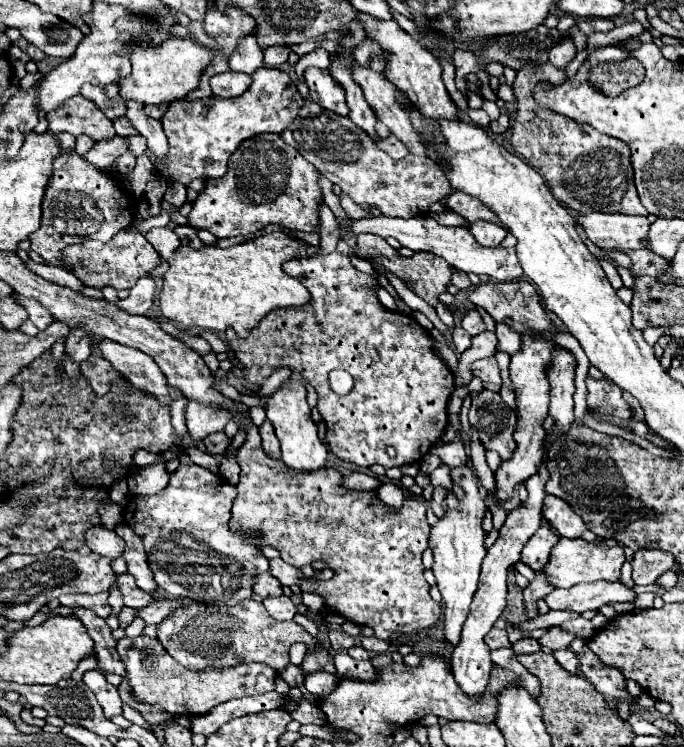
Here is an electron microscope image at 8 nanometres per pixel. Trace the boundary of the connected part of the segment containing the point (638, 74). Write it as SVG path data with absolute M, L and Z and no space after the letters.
M626 58L618 64L602 64L602 70L590 70L590 82L606 96L616 96L622 90L640 84L642 78L644 66L632 58Z

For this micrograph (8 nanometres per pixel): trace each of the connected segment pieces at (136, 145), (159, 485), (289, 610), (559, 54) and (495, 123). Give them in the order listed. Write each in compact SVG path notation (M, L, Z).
M140 134L128 136L128 150L130 150L134 156L142 156L144 150L146 150L146 140L144 140L144 136L140 136Z
M164 462L160 464L150 464L150 466L142 466L136 468L130 478L128 478L128 488L134 496L152 496L156 492L160 492L166 484L168 484L168 472L164 468Z
M278 596L278 598L268 598L264 600L264 606L268 610L268 614L278 620L278 622L286 622L292 620L294 614L298 612L298 608L294 606L294 602L288 596Z
M564 36L550 48L550 64L556 68L566 68L566 64L576 56L576 46L570 36Z
M502 114L498 120L492 120L490 126L488 126L488 130L492 134L504 134L508 128L510 128L510 118L506 114Z

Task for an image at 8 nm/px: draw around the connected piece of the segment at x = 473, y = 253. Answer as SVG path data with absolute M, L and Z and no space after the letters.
M368 216L362 220L352 220L352 230L354 234L360 232L372 232L378 234L382 238L396 238L404 248L410 248L412 252L430 252L434 256L444 258L448 264L452 264L452 268L458 268L462 272L474 272L474 274L486 274L498 282L516 282L522 278L520 272L520 262L516 258L516 250L514 248L484 248L480 244L476 244L476 238L462 226L458 228L446 228L440 226L432 216L414 216L414 218L390 218L390 216Z

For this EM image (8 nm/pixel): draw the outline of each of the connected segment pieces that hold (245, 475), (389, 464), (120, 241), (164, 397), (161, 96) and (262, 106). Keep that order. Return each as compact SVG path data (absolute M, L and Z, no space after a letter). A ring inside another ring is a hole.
M254 424L236 460L242 472L230 526L262 530L260 544L276 548L282 560L296 568L322 560L334 570L330 580L302 580L302 592L324 596L328 608L356 624L370 626L382 640L396 632L408 638L440 618L442 608L428 594L422 566L430 532L424 500L408 494L400 510L388 512L374 492L348 492L340 484L342 474L334 468L292 472L284 462L264 454Z
M340 252L304 260L288 260L282 264L282 270L284 274L300 280L300 284L310 292L310 300L304 306L272 310L250 332L248 338L238 338L232 330L224 332L226 342L234 350L234 356L246 366L246 380L262 384L280 366L288 366L292 372L300 372L318 392L318 412L322 414L322 420L328 428L324 442L342 462L350 462L360 468L380 464L388 470L422 460L434 442L444 434L444 422L448 424L446 406L454 390L454 376L432 350L428 332L412 316L384 308L372 290L372 286L378 284L376 278L358 272L350 264L350 258ZM334 368L342 368L354 378L356 386L350 394L336 396L332 392L328 374ZM388 446L396 448L396 458L392 460L386 456Z
M138 228L120 230L110 242L84 242L74 244L64 250L64 268L76 274L84 286L104 288L112 286L114 290L134 288L138 278L146 276L152 268L160 266L158 252L148 244L148 240L138 232Z
M102 340L100 350L102 350L102 356L110 360L112 366L128 382L132 382L132 386L154 396L164 406L170 402L166 376L164 372L160 372L160 368L156 368L156 362L150 356L146 356L136 348L128 348L110 340Z
M168 38L154 48L136 44L136 48L128 48L128 56L132 56L132 76L118 82L122 98L160 106L184 100L192 90L196 90L200 86L202 72L216 54L192 38Z
M264 66L252 74L252 80L252 86L238 98L196 98L184 100L184 104L172 104L172 108L166 110L160 122L168 136L168 154L164 158L148 154L154 168L160 170L160 176L184 186L196 178L220 178L228 170L230 156L244 140L264 132L282 134L284 128L288 128L300 104L304 104L290 76L284 70Z

